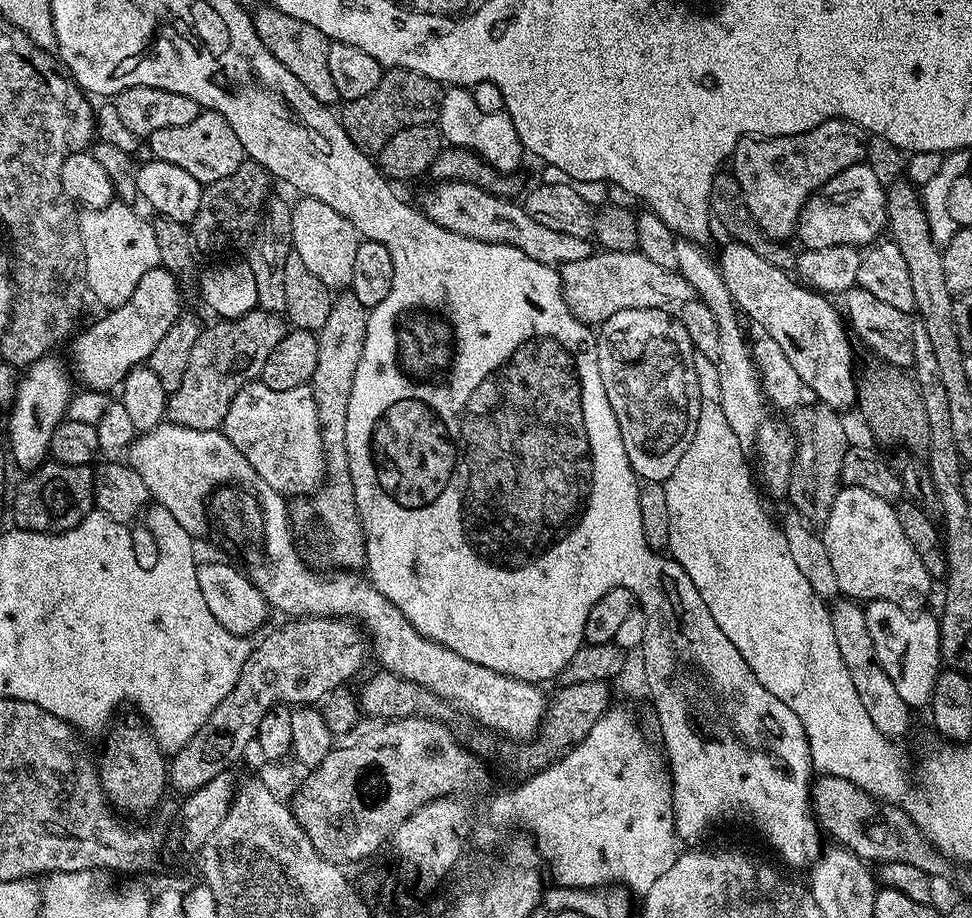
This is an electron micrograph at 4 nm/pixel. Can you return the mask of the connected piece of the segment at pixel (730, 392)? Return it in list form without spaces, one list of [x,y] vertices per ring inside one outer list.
[[[688,238],[677,239],[674,246],[674,258],[676,268],[694,286],[696,299],[704,303],[714,316],[718,324],[719,347],[718,356],[715,358],[718,366],[718,394],[722,402],[722,411],[726,414],[726,422],[730,430],[734,430],[735,437],[744,449],[748,450],[756,443],[758,426],[766,418],[766,401],[764,390],[760,385],[760,373],[756,370],[756,364],[752,360],[750,340],[744,337],[740,329],[741,313],[730,298],[730,290],[726,290],[726,282],[722,282],[722,274],[717,263],[703,252],[699,243]]]

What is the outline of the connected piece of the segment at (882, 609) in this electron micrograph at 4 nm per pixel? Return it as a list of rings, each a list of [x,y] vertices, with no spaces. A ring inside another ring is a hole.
[[[873,600],[864,608],[866,626],[870,630],[870,638],[874,638],[874,646],[878,654],[878,662],[886,674],[890,674],[890,682],[894,682],[894,690],[906,702],[908,707],[919,710],[927,705],[932,698],[934,682],[942,671],[940,659],[940,621],[935,615],[924,616],[925,614],[913,614],[903,610],[894,611],[894,606],[888,600]]]

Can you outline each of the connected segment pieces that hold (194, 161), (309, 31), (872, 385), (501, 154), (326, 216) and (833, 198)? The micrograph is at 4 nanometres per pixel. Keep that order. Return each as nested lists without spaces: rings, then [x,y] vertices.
[[[201,110],[194,122],[186,126],[166,126],[163,130],[154,130],[154,134],[146,137],[146,145],[152,156],[162,162],[170,162],[186,170],[201,185],[218,182],[218,178],[226,178],[226,174],[234,174],[238,166],[246,159],[242,142],[238,142],[238,134],[222,118],[222,114]]]
[[[265,6],[254,12],[252,24],[258,30],[258,38],[262,38],[262,46],[318,98],[318,102],[329,106],[335,105],[340,100],[338,89],[334,86],[333,78],[330,75],[330,62],[328,61],[328,45],[330,43],[327,36],[322,34],[322,30],[314,30],[310,22],[302,22],[302,18],[290,18],[290,14],[282,14],[282,10]]]
[[[872,362],[858,376],[856,398],[858,409],[868,422],[872,436],[880,444],[904,443],[912,452],[927,453],[930,442],[930,422],[926,419],[926,406],[922,406],[915,379],[905,369],[892,364]]]
[[[459,86],[444,88],[444,97],[440,107],[438,127],[441,137],[453,148],[467,148],[477,153],[491,168],[501,174],[515,173],[515,168],[526,159],[522,142],[518,138],[516,124],[507,112],[497,110],[494,114],[486,114],[474,103],[471,91]]]
[[[313,196],[297,199],[292,209],[292,250],[302,258],[302,263],[314,273],[318,282],[329,290],[344,290],[352,283],[354,274],[354,257],[358,254],[361,242],[359,230],[338,210],[318,202]]]
[[[861,162],[842,170],[809,196],[800,212],[794,236],[801,240],[804,248],[829,248],[835,244],[868,246],[881,239],[880,231],[885,231],[887,222],[886,185],[878,182],[867,162]]]

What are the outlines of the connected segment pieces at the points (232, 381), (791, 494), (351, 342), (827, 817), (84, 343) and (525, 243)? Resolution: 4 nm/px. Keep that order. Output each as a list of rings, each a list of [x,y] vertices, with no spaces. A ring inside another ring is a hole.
[[[255,310],[232,320],[217,319],[201,331],[194,350],[190,350],[190,363],[182,386],[167,397],[166,416],[173,424],[181,424],[194,430],[217,430],[223,425],[226,410],[234,394],[243,386],[257,379],[270,358],[270,350],[282,342],[286,324],[275,312]]]
[[[819,402],[810,404],[791,413],[796,456],[792,460],[792,481],[788,483],[787,499],[792,500],[791,507],[804,515],[805,520],[822,522],[830,514],[830,506],[834,506],[834,498],[841,490],[842,458],[848,453],[850,441],[837,409],[825,408]]]
[[[340,294],[333,299],[332,309],[326,318],[326,326],[318,333],[320,357],[310,381],[312,396],[316,399],[316,409],[320,415],[320,437],[324,443],[324,483],[319,489],[303,498],[291,501],[290,515],[292,530],[305,549],[312,548],[316,560],[324,570],[360,570],[365,567],[364,528],[360,525],[360,515],[356,509],[354,486],[350,478],[346,442],[346,406],[350,406],[350,390],[354,386],[354,374],[358,374],[358,362],[362,362],[362,346],[366,342],[366,326],[369,309],[364,308],[358,298],[351,294]]]
[[[817,775],[812,781],[812,812],[817,823],[825,833],[833,836],[837,845],[848,848],[855,856],[865,862],[906,862],[909,866],[918,866],[918,870],[927,876],[939,878],[948,872],[950,861],[940,853],[939,847],[930,843],[911,816],[905,814],[903,808],[888,806],[876,820],[877,801],[864,792],[859,791],[846,778]],[[844,792],[848,792],[844,796]]]
[[[151,268],[142,276],[127,302],[109,309],[82,334],[75,335],[71,341],[70,368],[85,389],[103,392],[109,391],[108,388],[115,389],[131,368],[148,360],[155,347],[162,342],[163,335],[182,314],[178,284],[179,279],[167,268]]]
[[[465,180],[437,181],[430,186],[422,196],[421,211],[436,225],[452,233],[487,244],[512,245],[534,261],[553,266],[588,258],[593,254],[594,244],[591,239],[563,234],[535,221],[521,203],[514,203],[509,197],[496,196]]]

